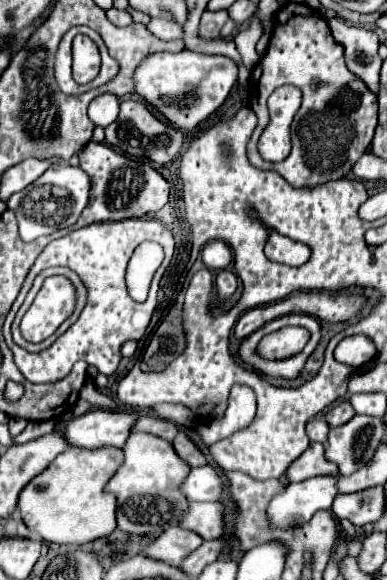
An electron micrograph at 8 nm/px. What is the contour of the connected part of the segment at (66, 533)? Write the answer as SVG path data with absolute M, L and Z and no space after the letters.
M120 448L64 450L48 470L32 478L32 482L20 492L18 510L22 522L36 536L54 544L80 546L112 534L116 528L116 496L106 494L104 486L122 464L122 458L124 454Z

